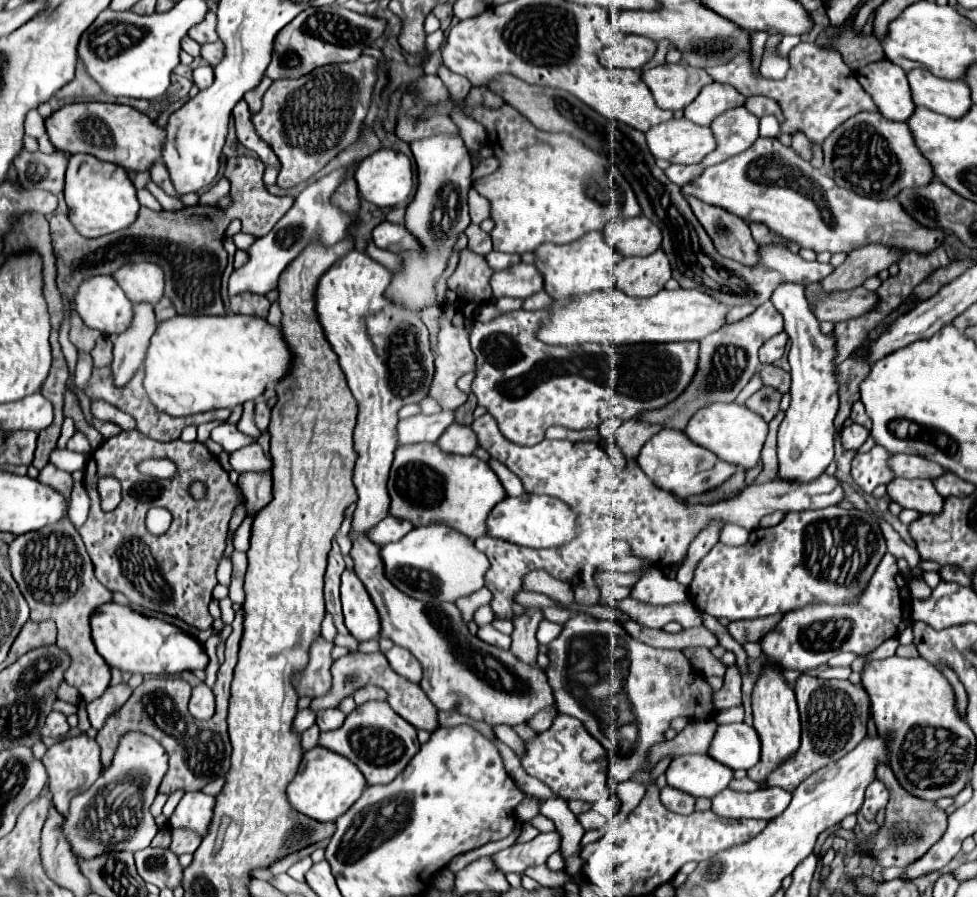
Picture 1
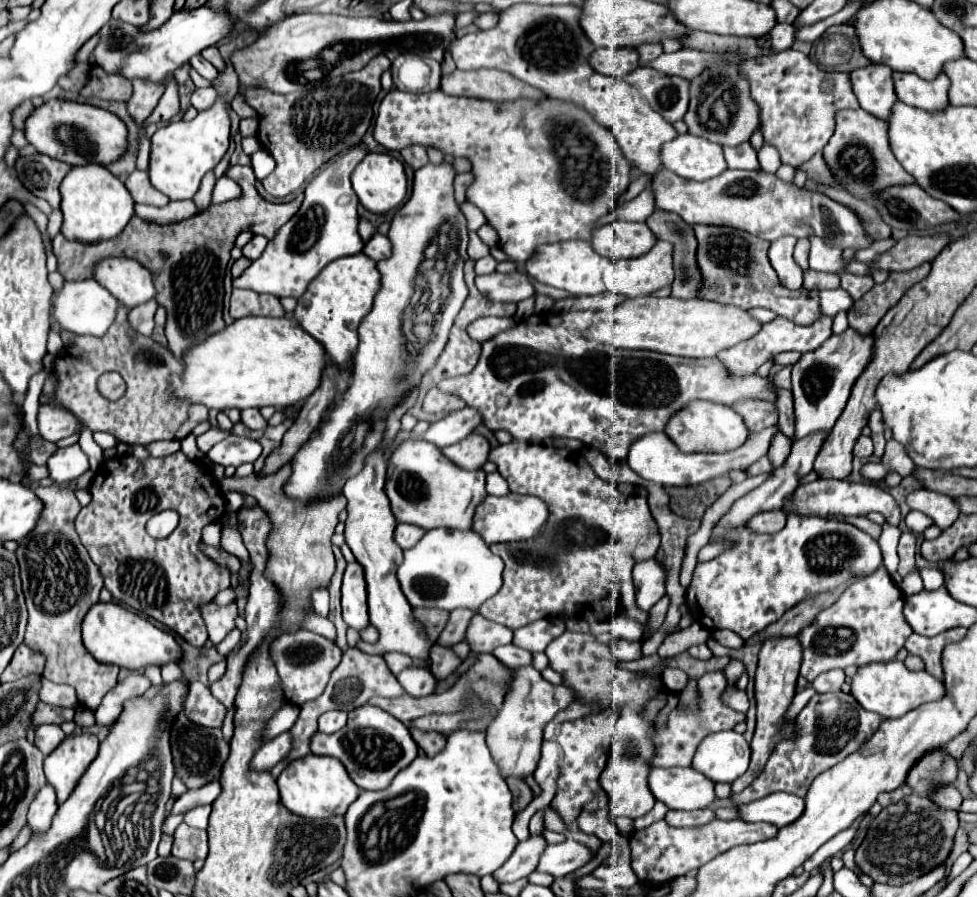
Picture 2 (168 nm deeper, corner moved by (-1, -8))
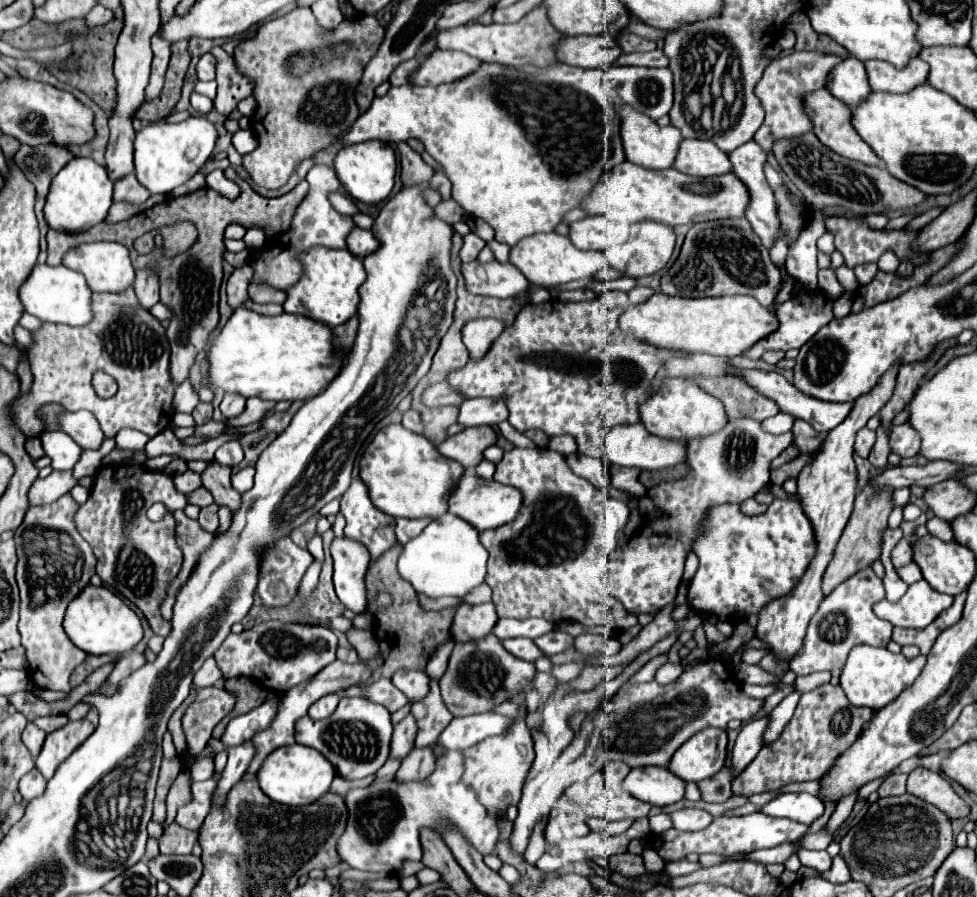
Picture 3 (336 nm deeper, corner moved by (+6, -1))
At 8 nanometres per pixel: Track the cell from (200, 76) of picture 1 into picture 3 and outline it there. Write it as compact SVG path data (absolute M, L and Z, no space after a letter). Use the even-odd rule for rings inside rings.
M192 92L190 102L192 102L192 108L194 108L198 114L202 114L202 116L206 116L206 114L212 110L212 100L206 98L206 96L202 96L202 94L198 94L198 92Z

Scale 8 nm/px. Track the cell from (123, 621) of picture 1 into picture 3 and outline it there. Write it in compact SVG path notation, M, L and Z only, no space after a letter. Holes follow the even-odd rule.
M88 584L66 608L64 632L86 654L130 652L142 638L140 618L128 603L104 586Z

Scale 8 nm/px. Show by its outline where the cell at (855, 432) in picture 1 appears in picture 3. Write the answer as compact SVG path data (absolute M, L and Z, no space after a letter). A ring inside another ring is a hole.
M862 428L862 430L858 432L856 444L854 444L856 454L862 456L862 458L868 458L868 454L870 454L874 442L876 442L876 432L872 432L872 430L868 430L868 428Z

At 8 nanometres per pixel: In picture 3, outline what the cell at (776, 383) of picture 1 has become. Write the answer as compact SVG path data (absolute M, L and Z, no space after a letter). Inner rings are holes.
M796 420L792 432L796 436L794 444L800 446L802 454L812 454L814 450L820 450L820 446L824 444L824 440L828 436L828 432L820 434L820 432L812 430L812 426L808 426L808 422L804 422L804 420Z

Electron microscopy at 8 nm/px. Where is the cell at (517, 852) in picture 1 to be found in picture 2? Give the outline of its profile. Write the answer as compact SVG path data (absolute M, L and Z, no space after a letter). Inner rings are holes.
M567 839L559 845L547 845L539 857L537 871L549 873L553 877L565 877L575 869L583 867L591 859L591 849Z

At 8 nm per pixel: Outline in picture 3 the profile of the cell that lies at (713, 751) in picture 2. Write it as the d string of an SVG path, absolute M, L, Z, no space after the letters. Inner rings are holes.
M702 730L694 734L668 764L668 770L684 782L700 782L716 774L726 760L726 732L724 730Z

